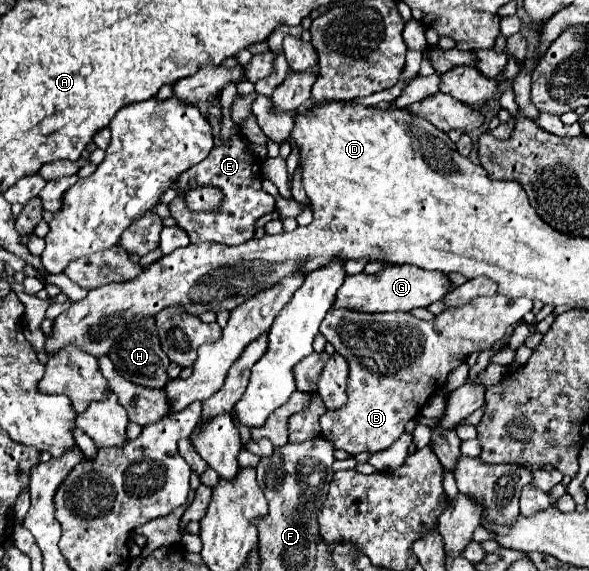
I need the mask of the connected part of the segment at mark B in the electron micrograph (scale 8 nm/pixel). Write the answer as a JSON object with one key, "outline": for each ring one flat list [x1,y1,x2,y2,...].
{"outline":[[492,295,492,297,478,297,466,303,466,307,450,307,442,313,438,313,432,321,412,321,412,315,408,313,374,313,366,315,362,311,342,311,342,309,330,309,326,313,326,319,322,321,320,333,328,339,328,343,334,345,334,349,348,361,350,373,348,373,348,403,340,409,326,411,320,419,322,437,334,443,334,449,342,449,350,455,356,455,360,451,378,453,388,449,406,429,406,423,414,419,420,409,426,405,430,395,436,393,436,389,442,387,442,377,446,379,452,369,462,365,472,353,486,351,494,341,504,337,506,329,522,319,528,311,532,311,530,299,510,299,504,295]]}

